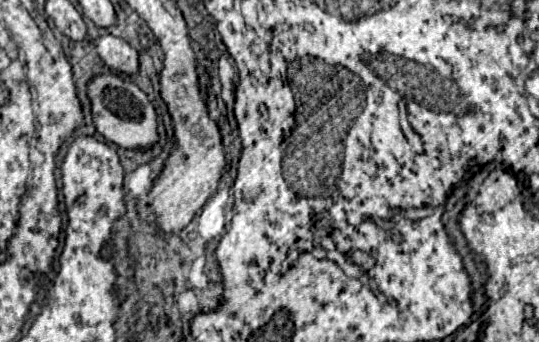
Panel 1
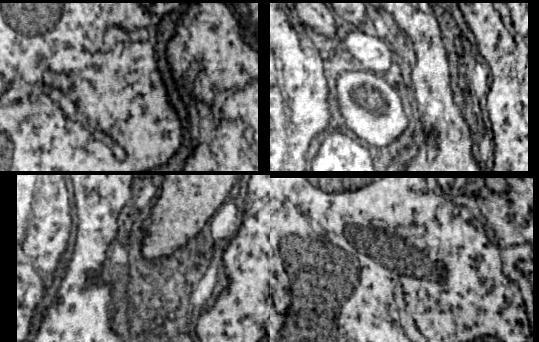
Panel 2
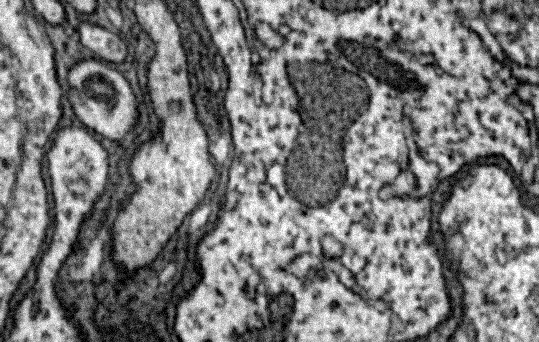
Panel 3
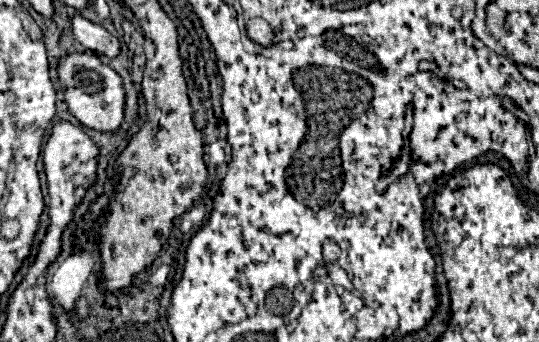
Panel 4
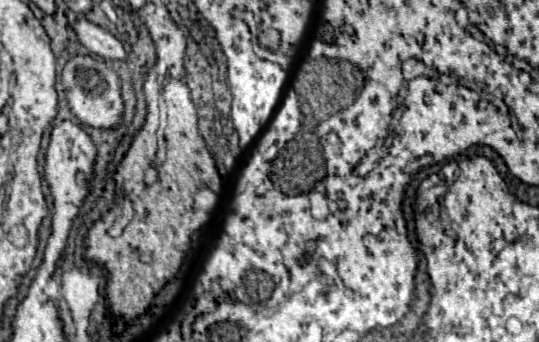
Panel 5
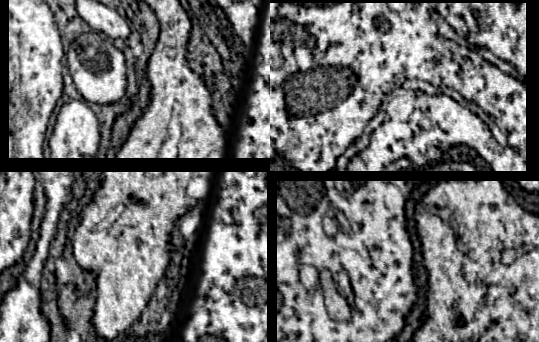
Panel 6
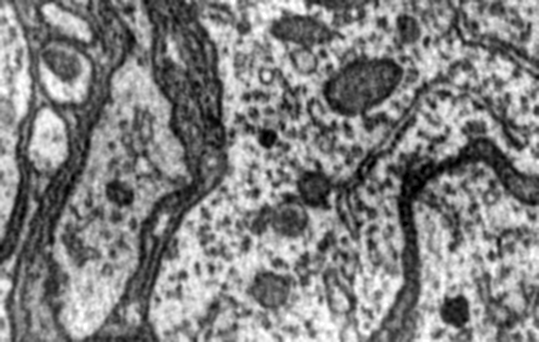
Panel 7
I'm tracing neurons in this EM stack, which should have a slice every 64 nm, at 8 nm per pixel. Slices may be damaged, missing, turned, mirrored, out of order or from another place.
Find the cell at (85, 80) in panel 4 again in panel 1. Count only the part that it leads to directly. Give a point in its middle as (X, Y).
(122, 114)

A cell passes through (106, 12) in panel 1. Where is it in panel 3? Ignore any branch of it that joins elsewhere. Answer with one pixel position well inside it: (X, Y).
(83, 0)

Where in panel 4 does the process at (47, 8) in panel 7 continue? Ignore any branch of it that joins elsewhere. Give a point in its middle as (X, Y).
(96, 39)

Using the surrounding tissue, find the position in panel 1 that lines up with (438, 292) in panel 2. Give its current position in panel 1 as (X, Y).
(445, 114)

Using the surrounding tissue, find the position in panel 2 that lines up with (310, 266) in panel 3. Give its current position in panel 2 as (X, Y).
(28, 98)

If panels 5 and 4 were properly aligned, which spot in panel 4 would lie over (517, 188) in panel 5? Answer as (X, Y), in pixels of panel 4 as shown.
(524, 193)

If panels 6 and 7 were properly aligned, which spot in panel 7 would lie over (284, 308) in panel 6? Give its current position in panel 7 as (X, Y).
(290, 301)

